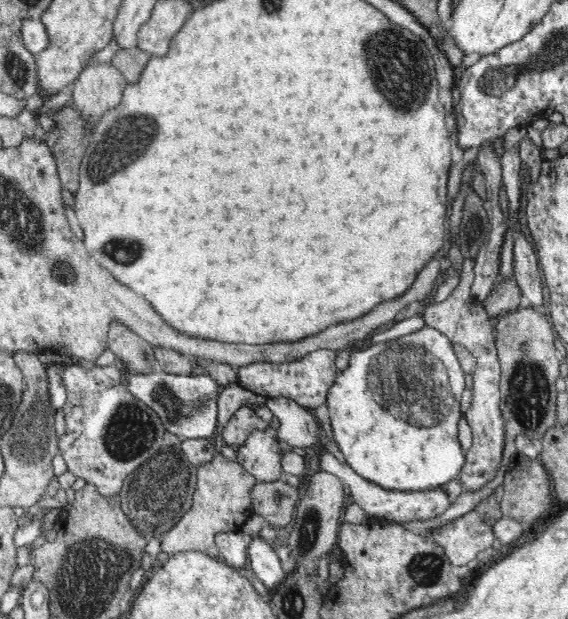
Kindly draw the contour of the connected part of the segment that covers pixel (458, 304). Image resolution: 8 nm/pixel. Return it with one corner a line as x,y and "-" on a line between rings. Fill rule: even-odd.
474,259
465,260
462,264
462,276
458,285
442,302
428,303
422,312
423,320
433,330
445,333
454,344
463,345
475,358
476,368
473,372
473,396
471,404
464,414
472,430
472,444
465,454
463,466
458,472
463,491
475,491
483,488
495,478
504,450
510,444
506,440
505,419
500,409
500,364
496,347
496,334
491,324
490,315
475,302
471,296
471,285
474,276

